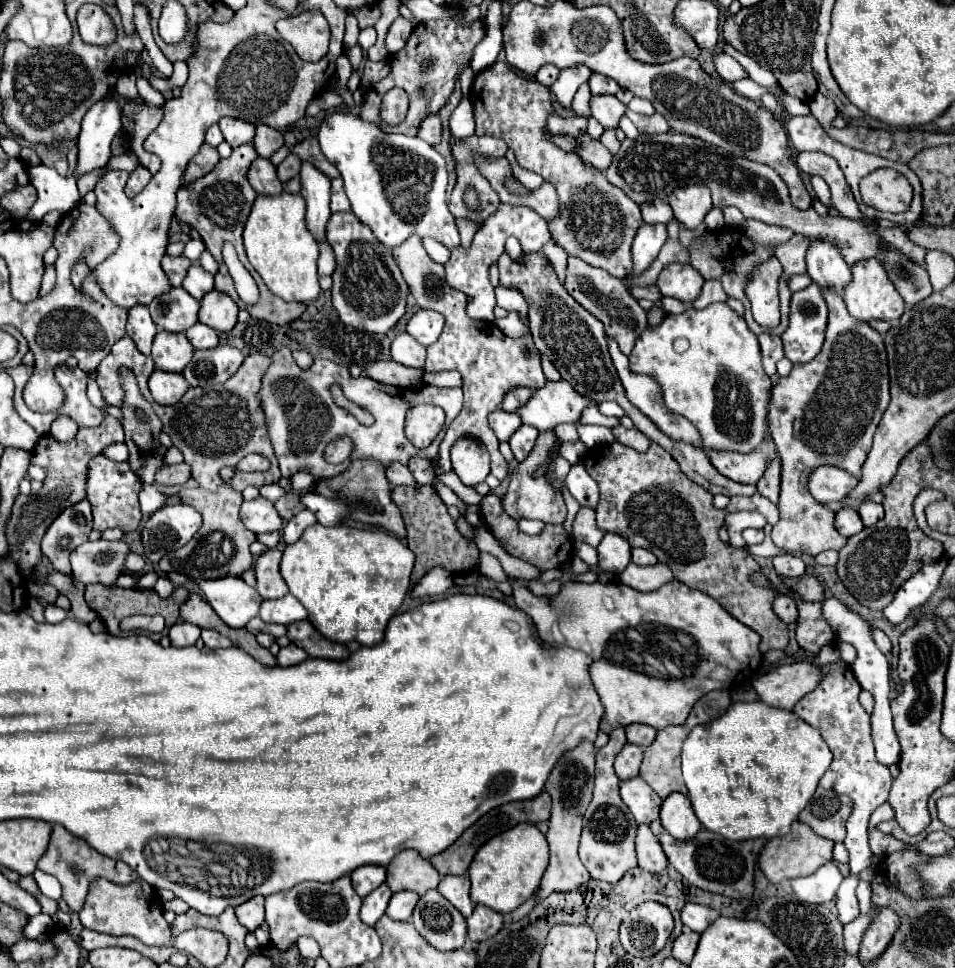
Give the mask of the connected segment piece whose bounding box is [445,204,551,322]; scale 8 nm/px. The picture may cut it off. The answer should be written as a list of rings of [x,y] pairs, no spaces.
[[[501,204],[499,210],[495,210],[495,214],[491,214],[491,218],[487,218],[487,222],[483,222],[479,226],[475,238],[471,240],[471,246],[469,248],[463,248],[463,246],[453,248],[451,258],[445,264],[447,282],[453,288],[465,292],[467,296],[473,296],[473,302],[467,306],[467,314],[475,320],[491,322],[495,318],[493,308],[497,306],[497,302],[495,302],[495,286],[489,280],[489,266],[499,260],[499,254],[503,254],[503,246],[509,236],[515,236],[521,242],[521,248],[525,252],[541,252],[541,246],[547,240],[551,240],[545,218],[539,218],[539,214],[535,214],[535,210],[531,210],[529,206]]]

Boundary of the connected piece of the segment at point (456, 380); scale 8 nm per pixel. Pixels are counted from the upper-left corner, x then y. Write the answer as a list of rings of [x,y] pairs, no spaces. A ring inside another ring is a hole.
[[[435,372],[423,374],[423,382],[435,386],[461,386],[461,374],[457,372]]]

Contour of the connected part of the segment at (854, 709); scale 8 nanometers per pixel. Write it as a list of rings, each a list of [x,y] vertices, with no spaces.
[[[833,668],[829,674],[823,676],[821,684],[803,696],[795,704],[795,714],[805,720],[809,726],[817,728],[827,742],[829,750],[833,752],[831,766],[827,772],[821,776],[819,786],[825,790],[835,790],[839,794],[847,794],[855,808],[847,820],[847,836],[843,840],[845,848],[849,850],[849,866],[851,866],[851,876],[843,880],[837,892],[837,908],[839,908],[839,920],[843,924],[855,920],[859,916],[859,904],[855,896],[855,888],[859,884],[857,874],[865,868],[869,868],[869,858],[873,856],[867,844],[867,826],[869,826],[869,816],[871,812],[887,800],[887,794],[891,790],[893,776],[887,766],[879,764],[875,760],[875,750],[873,750],[873,740],[871,740],[871,728],[869,728],[869,714],[863,710],[859,704],[859,692],[861,686],[855,682],[855,676],[851,674],[849,668]]]

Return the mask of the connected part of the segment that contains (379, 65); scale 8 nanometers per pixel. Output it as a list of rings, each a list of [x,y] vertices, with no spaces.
[[[383,60],[383,62],[369,62],[365,64],[363,68],[363,84],[367,86],[373,86],[375,82],[379,82],[381,78],[385,78],[389,72],[389,64]]]

